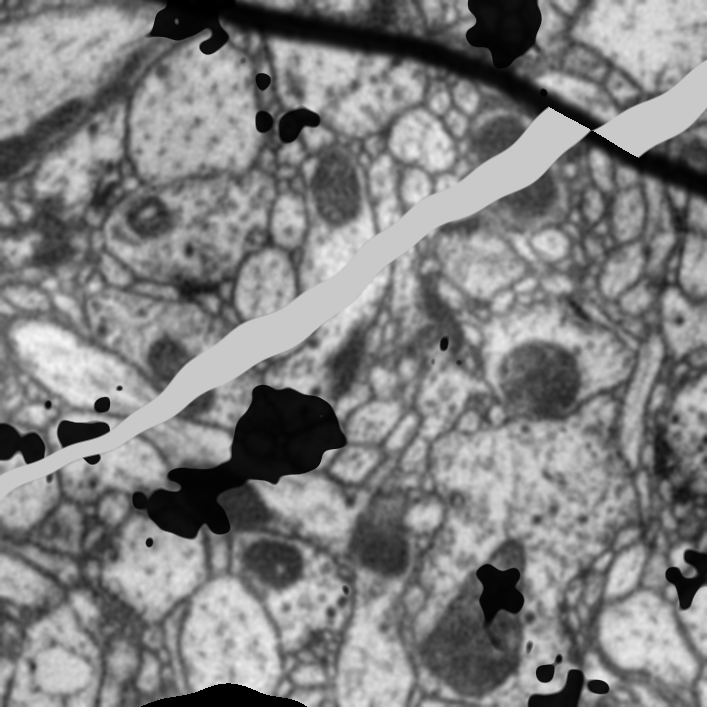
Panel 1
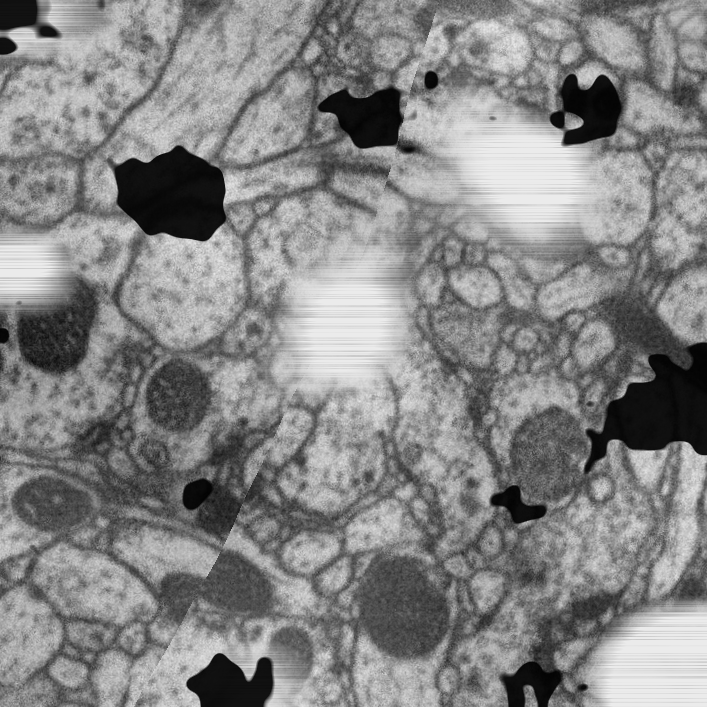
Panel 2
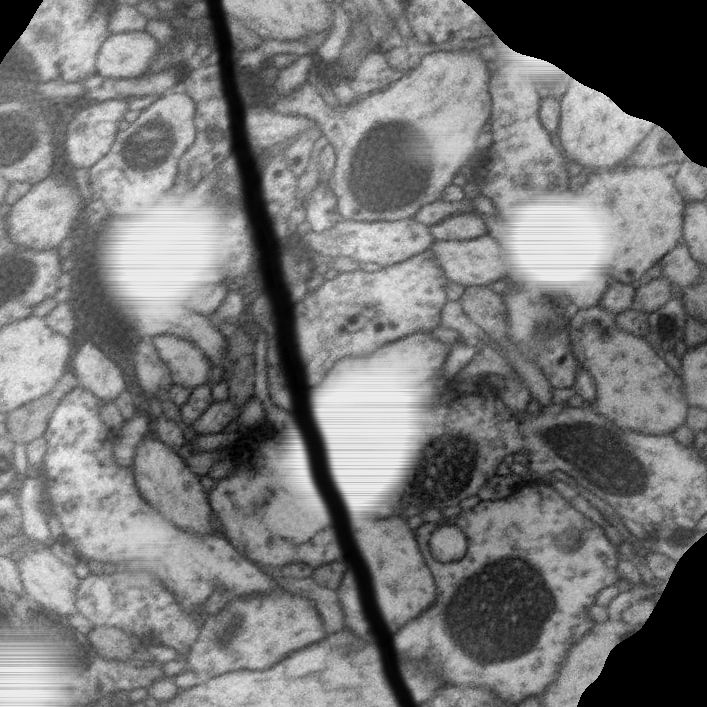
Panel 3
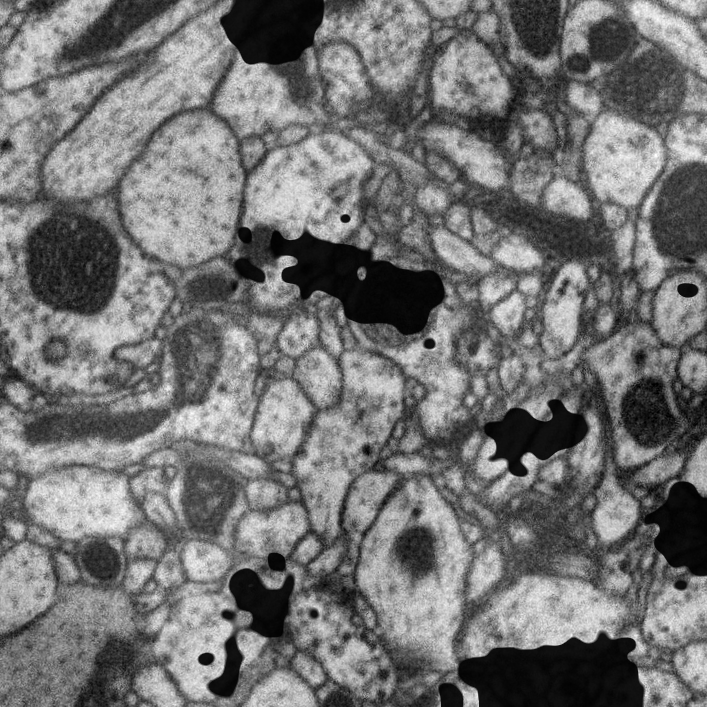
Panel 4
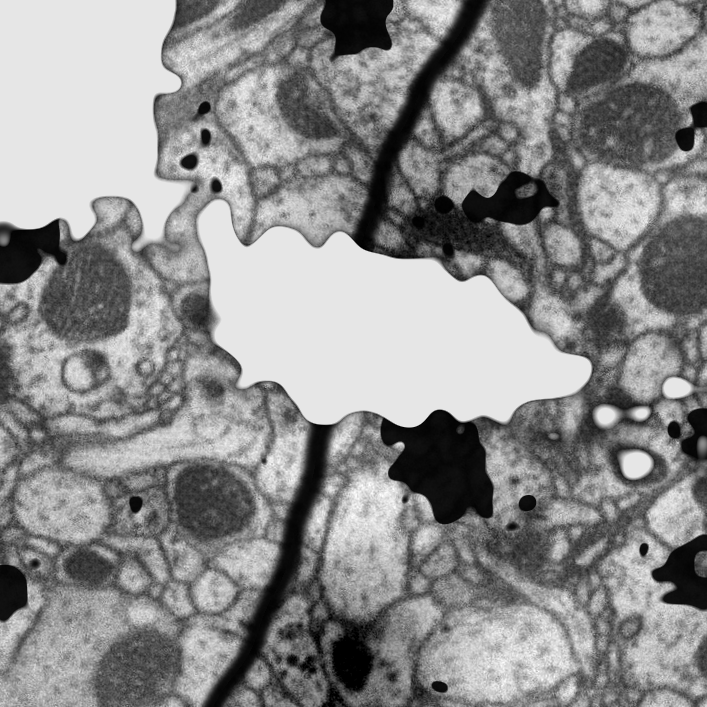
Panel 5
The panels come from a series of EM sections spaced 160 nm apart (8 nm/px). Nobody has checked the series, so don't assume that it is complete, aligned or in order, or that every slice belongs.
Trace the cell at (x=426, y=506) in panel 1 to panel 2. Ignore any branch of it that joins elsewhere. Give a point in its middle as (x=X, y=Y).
(x=487, y=588)

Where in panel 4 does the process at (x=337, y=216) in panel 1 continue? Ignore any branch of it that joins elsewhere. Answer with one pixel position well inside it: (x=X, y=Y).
(x=345, y=443)

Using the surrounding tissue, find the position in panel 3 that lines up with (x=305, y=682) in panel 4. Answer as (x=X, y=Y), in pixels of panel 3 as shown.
(x=560, y=123)

